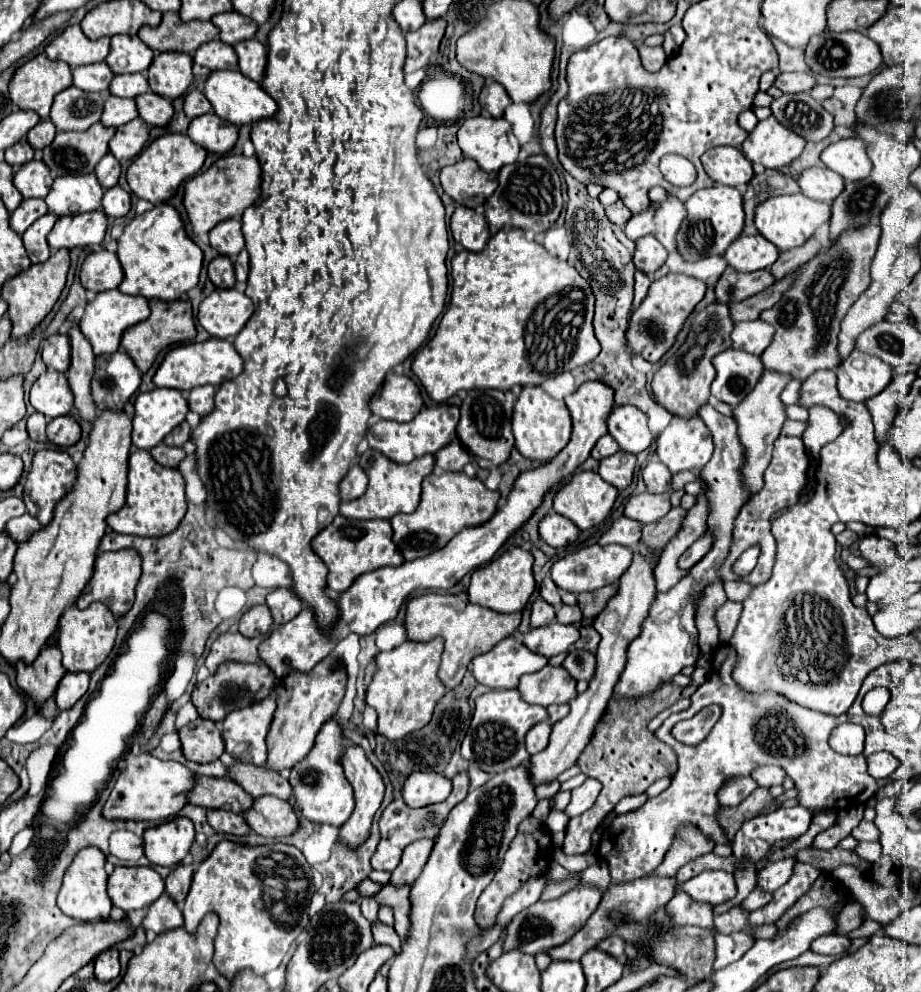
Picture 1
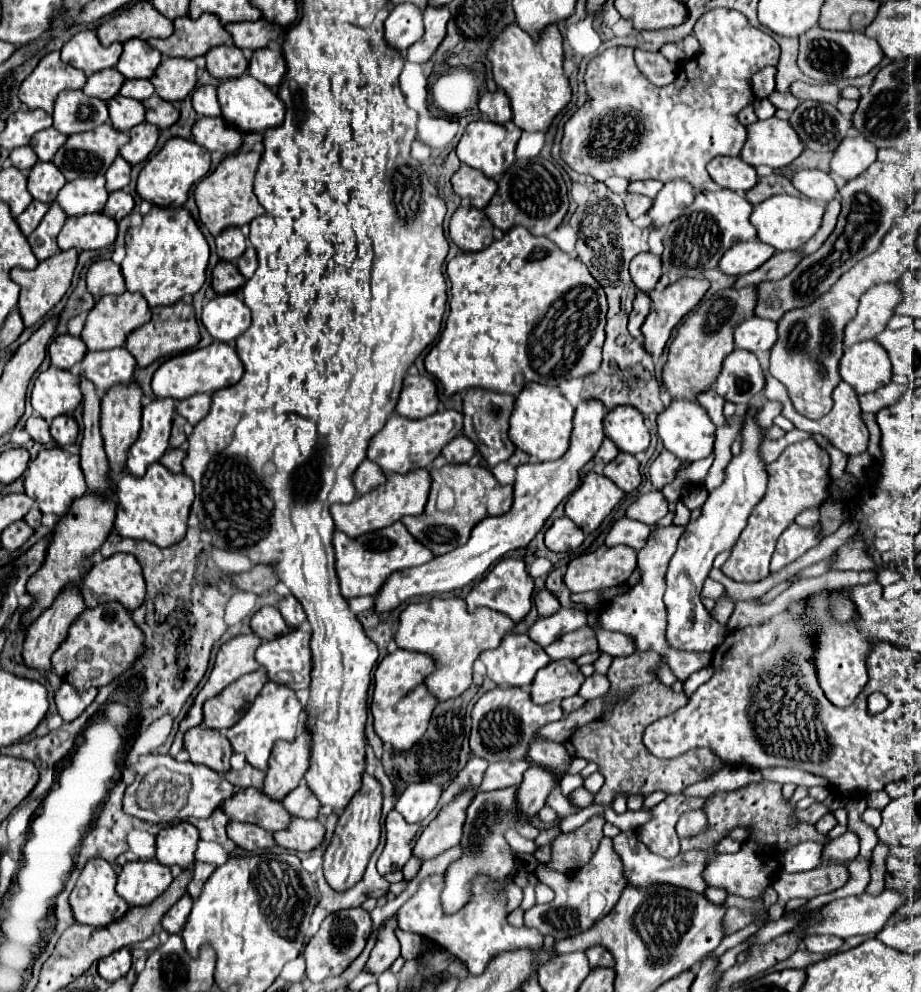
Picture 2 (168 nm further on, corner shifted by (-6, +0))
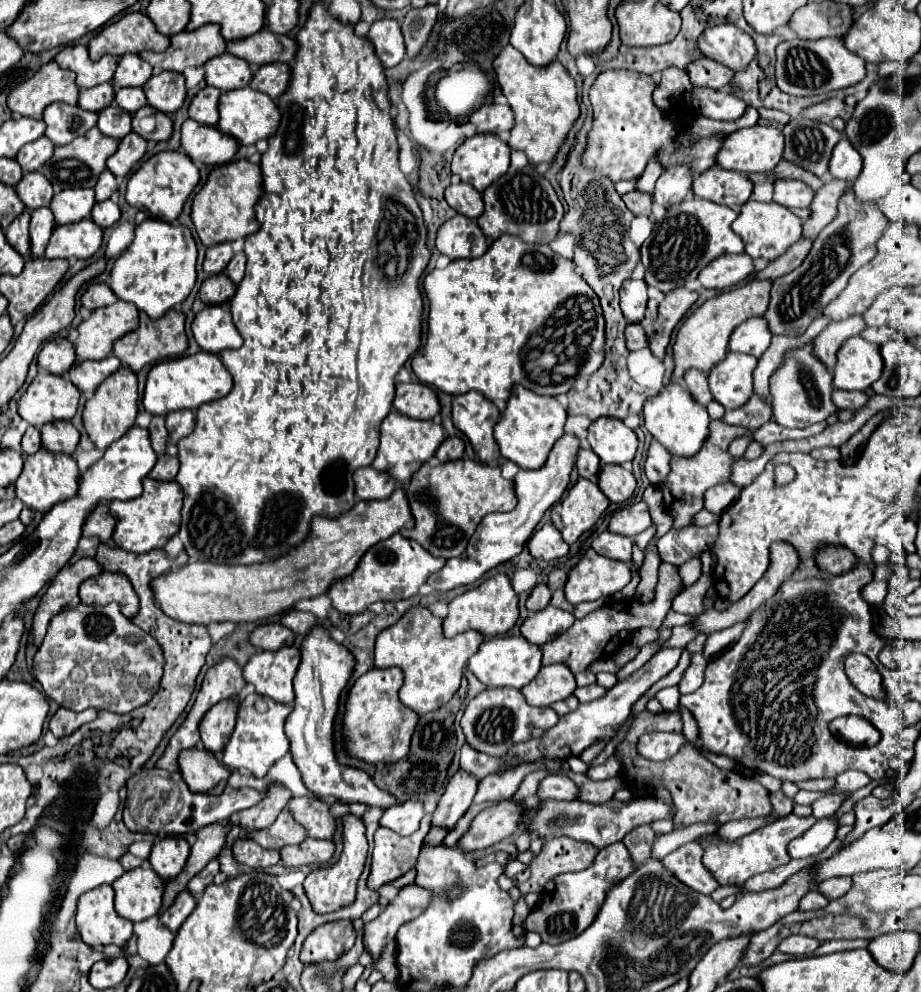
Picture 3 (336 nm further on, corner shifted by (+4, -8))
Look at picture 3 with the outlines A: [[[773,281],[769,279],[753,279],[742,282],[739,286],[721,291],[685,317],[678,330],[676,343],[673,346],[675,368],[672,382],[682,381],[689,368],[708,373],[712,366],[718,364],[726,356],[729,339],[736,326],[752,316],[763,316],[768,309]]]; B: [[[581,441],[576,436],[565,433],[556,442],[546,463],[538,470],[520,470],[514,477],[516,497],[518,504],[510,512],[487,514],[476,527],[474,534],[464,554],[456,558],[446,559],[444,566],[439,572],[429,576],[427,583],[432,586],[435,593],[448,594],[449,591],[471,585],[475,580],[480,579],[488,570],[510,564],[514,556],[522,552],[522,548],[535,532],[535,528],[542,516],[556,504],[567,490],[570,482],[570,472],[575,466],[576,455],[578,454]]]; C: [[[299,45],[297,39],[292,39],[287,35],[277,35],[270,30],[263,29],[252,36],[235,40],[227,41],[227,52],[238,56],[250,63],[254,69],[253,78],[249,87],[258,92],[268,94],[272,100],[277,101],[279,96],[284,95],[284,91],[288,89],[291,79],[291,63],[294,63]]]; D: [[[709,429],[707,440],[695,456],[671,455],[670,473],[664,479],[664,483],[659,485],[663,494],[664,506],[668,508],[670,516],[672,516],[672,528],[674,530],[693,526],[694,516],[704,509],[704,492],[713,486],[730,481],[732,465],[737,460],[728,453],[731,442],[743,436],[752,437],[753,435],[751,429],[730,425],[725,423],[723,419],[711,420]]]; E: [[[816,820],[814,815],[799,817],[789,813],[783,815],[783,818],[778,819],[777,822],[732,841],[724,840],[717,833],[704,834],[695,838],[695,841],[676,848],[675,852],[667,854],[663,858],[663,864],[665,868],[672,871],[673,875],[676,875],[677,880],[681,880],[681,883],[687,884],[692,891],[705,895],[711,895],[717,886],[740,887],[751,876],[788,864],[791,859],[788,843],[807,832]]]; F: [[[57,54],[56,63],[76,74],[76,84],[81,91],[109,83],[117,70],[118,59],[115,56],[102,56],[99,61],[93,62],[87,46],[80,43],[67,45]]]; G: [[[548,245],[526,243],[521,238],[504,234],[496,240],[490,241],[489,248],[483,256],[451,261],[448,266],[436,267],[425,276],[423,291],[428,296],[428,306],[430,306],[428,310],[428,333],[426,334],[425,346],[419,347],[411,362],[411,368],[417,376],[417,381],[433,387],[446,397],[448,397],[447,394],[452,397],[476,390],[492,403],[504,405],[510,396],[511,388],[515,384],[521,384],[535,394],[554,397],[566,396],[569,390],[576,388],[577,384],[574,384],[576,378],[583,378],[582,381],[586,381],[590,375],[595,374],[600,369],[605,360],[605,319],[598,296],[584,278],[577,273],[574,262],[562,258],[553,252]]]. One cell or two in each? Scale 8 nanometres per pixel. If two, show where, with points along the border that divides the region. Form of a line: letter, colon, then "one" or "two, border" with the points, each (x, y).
A: one
B: one
C: two, border (290, 63), (273, 61), (271, 63), (264, 63), (254, 70)
D: one
E: two, border (694, 842), (702, 850), (700, 859), (702, 865), (712, 875), (717, 885)
F: one
G: one

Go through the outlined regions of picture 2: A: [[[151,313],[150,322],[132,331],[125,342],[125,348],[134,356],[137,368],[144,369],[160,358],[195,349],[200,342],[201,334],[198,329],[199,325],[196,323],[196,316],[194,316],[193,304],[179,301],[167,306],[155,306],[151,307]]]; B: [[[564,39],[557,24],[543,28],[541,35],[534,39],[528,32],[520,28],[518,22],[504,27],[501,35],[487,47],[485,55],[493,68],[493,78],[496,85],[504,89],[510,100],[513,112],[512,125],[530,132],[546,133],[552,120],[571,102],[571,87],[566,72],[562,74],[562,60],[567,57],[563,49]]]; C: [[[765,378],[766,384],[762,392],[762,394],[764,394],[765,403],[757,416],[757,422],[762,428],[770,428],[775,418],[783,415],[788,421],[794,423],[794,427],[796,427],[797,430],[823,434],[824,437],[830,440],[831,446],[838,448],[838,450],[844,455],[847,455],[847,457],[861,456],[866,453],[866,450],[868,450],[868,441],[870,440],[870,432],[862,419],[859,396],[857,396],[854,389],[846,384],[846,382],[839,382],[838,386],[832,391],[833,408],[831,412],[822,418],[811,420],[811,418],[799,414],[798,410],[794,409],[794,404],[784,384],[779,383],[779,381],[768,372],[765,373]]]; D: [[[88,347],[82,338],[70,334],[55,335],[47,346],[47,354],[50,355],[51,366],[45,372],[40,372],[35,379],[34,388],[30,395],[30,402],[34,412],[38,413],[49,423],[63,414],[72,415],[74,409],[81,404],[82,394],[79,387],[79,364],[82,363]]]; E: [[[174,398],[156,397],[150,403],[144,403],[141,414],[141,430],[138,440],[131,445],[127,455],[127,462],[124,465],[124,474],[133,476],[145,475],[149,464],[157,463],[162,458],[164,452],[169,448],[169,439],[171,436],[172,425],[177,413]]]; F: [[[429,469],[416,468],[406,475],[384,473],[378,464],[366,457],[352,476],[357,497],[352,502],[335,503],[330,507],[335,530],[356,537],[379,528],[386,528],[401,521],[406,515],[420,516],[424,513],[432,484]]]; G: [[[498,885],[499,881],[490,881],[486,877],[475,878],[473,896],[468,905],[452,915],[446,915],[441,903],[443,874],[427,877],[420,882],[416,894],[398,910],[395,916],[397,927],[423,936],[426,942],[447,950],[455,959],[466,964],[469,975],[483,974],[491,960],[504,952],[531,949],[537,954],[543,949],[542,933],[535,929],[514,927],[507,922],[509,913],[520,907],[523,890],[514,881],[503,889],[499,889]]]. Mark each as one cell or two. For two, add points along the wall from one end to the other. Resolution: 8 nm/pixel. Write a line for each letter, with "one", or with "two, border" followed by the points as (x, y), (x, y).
A: one
B: one
C: two, border (765, 399), (777, 400), (782, 405), (782, 414)
D: two, border (51, 365), (53, 364), (62, 369), (77, 370)
E: one
F: two, border (385, 473), (384, 480), (381, 483), (357, 497)
G: one

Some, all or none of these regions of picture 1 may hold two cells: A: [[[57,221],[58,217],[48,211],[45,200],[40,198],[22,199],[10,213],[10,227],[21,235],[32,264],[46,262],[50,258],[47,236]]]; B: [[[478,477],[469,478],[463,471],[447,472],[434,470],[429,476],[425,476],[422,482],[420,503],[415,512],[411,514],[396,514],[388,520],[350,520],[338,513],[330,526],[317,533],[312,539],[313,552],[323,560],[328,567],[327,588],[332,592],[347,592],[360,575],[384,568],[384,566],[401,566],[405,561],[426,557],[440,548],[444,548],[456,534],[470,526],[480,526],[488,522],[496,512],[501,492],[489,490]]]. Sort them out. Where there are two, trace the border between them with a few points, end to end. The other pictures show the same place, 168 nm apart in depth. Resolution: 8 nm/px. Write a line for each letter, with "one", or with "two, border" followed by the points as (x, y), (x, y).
A: two, border (49, 211), (38, 217), (21, 235)
B: two, border (389, 521), (392, 539), (405, 560)

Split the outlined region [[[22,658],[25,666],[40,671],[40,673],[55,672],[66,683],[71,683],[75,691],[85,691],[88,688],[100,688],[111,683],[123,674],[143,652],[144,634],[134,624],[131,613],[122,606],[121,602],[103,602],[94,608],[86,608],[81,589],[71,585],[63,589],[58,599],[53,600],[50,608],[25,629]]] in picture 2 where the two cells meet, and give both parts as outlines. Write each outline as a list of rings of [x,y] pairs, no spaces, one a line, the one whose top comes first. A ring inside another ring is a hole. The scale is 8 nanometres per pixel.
[[[71,585],[63,589],[58,599],[53,600],[50,608],[42,612],[42,615],[25,629],[25,640],[23,642],[22,658],[25,666],[30,669],[40,671],[40,673],[55,672],[52,665],[52,655],[60,648],[62,642],[66,640],[68,630],[75,618],[79,616],[86,608],[81,589],[77,585]]]
[[[103,602],[94,608],[85,608],[75,618],[66,640],[52,655],[52,665],[55,674],[66,683],[71,683],[75,691],[85,691],[91,687],[98,689],[111,683],[135,662],[143,652],[144,640],[144,634],[121,602]]]

